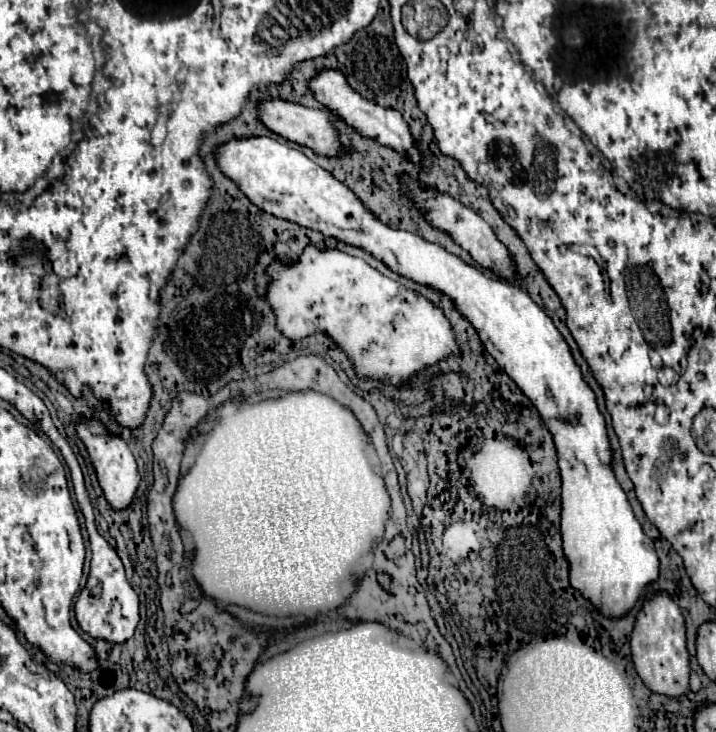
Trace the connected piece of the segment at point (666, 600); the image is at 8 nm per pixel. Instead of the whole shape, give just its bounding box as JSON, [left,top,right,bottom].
[629,594,691,698]

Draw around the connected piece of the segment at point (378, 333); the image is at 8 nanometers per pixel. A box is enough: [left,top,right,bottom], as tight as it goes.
[269,246,459,384]

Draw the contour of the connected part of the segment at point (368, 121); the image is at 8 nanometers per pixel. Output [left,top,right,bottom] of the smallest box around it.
[311,70,419,162]

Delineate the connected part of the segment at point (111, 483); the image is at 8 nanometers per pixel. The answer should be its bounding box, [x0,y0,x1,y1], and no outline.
[77,420,141,510]

